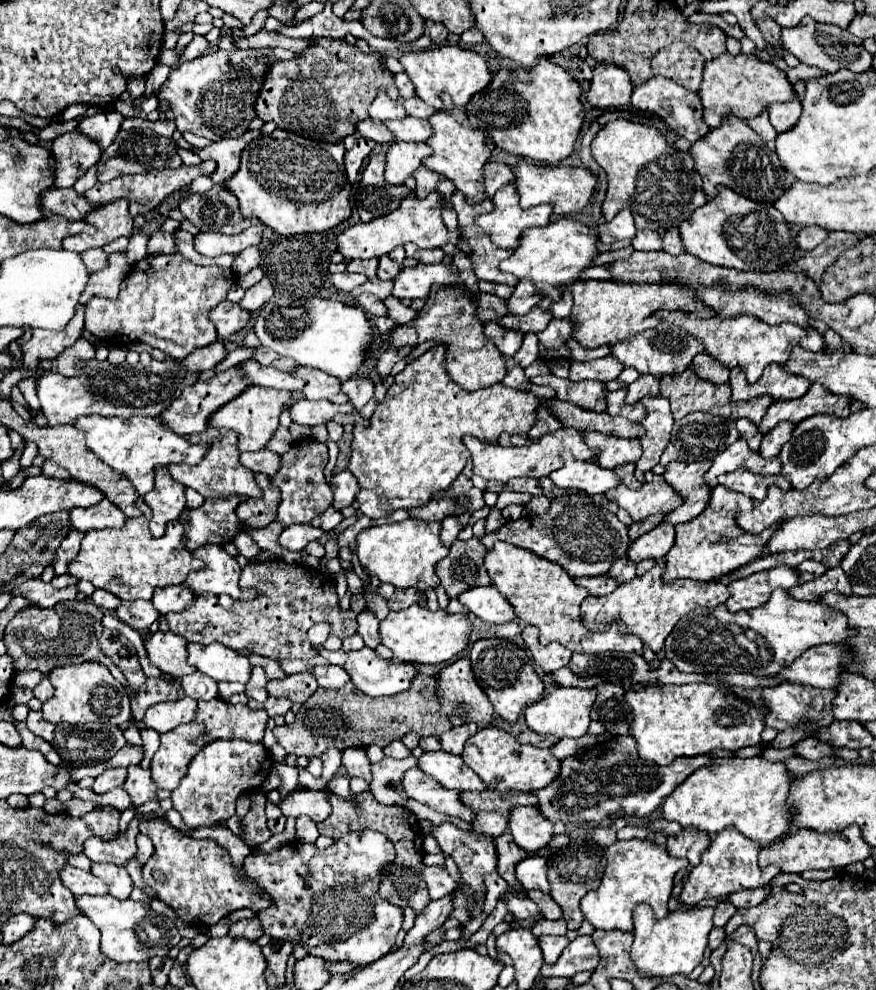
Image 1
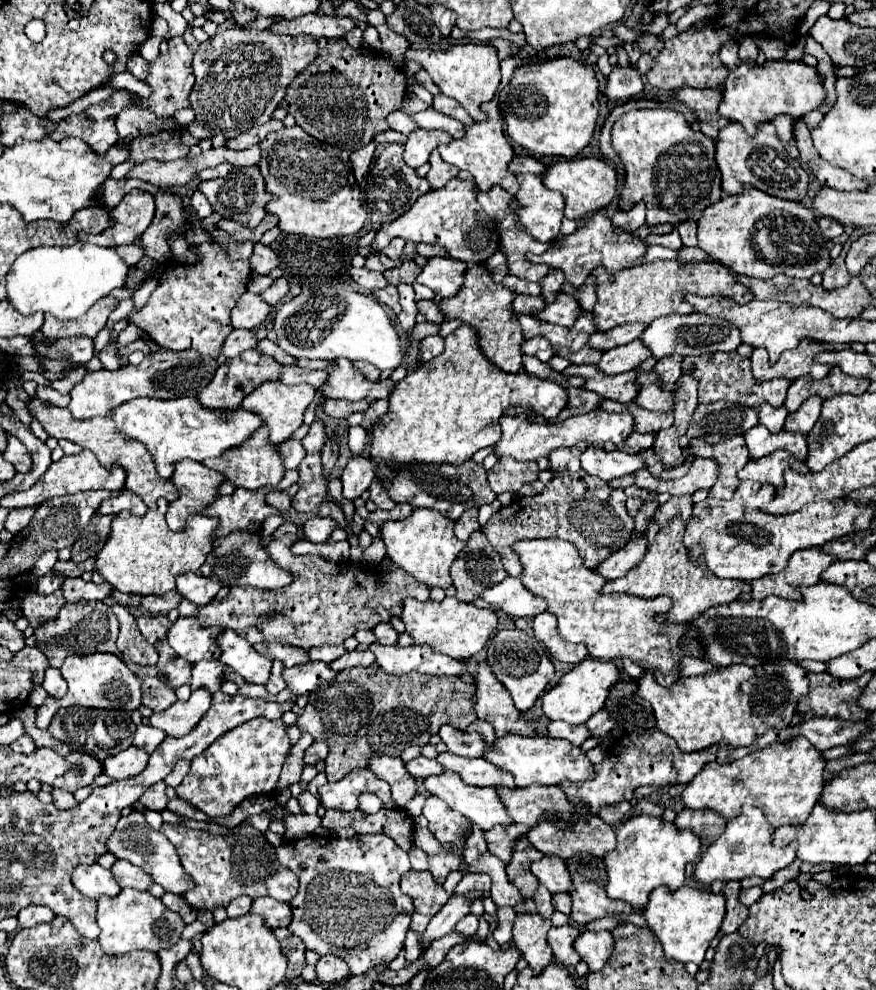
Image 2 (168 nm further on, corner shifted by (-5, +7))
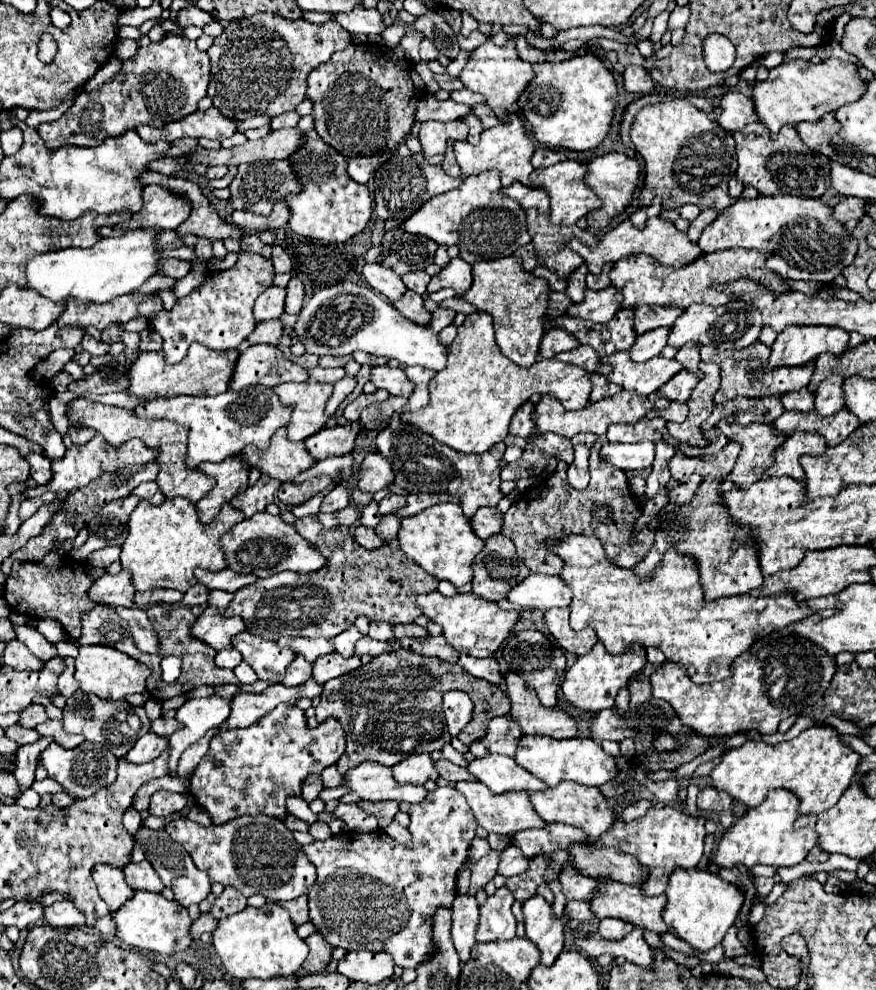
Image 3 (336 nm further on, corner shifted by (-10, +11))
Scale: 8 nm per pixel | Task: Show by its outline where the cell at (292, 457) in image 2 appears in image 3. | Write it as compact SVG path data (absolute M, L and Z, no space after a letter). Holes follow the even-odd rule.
M360 420L336 424L332 428L324 428L318 434L310 436L308 440L304 440L304 444L308 452L318 460L324 460L328 456L344 456L354 450L354 442L360 428L362 428Z

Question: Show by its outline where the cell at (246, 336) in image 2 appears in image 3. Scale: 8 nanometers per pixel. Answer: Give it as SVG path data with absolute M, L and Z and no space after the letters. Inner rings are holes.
M268 320L268 322L258 322L256 330L248 336L250 344L280 344L280 336L284 332L284 322L282 320Z

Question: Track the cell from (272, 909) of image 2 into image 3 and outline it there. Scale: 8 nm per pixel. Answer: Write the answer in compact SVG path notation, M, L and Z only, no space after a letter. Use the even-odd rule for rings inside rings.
M300 896L296 900L290 900L290 902L278 902L282 908L286 908L294 920L294 924L304 924L304 922L310 922L308 918L308 898L306 896Z

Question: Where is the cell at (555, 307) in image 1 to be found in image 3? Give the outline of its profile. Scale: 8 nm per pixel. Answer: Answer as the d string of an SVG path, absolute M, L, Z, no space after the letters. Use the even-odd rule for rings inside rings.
M606 264L598 276L588 276L588 288L592 288L592 290L604 290L604 288L608 288L610 286L610 278L608 278L610 270L612 270L612 266Z

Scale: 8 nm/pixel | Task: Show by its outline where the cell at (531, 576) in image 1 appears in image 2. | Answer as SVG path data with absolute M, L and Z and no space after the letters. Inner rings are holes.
M519 540L519 542L515 542L513 552L519 556L521 566L523 566L523 572L521 572L523 586L527 586L527 590L531 590L531 594L547 600L547 612L551 612L557 618L559 636L567 642L583 642L591 656L595 656L599 660L631 658L641 668L651 670L655 674L657 682L663 684L663 686L669 686L675 680L679 680L677 666L679 666L679 660L683 656L703 658L703 650L701 650L699 642L687 640L687 646L683 646L683 650L679 650L683 632L687 630L687 624L667 624L667 626L663 626L663 624L657 624L653 620L655 614L671 608L671 598L663 596L663 598L643 600L643 598L627 596L627 594L601 594L601 588L607 580L583 566L581 556L577 554L577 548L571 542L565 542L565 540Z

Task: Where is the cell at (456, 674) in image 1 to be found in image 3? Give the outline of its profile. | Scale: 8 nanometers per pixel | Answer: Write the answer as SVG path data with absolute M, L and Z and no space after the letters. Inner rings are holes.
M510 671L506 676L508 696L512 700L510 716L522 726L524 734L550 736L556 740L578 736L576 720L560 708L544 708L536 698L536 692L530 690L516 672Z

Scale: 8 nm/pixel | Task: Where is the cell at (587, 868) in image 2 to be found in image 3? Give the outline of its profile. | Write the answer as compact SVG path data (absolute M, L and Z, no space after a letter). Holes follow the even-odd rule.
M600 882L598 896L590 902L598 920L602 918L620 918L644 930L656 934L672 932L664 922L660 910L664 910L664 894L646 896L640 894L640 888L632 888L620 882Z

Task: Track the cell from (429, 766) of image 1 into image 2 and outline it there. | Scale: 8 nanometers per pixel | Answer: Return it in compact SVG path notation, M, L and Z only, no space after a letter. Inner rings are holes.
M441 752L437 756L437 762L455 774L461 776L463 782L471 786L509 786L515 788L513 776L507 774L505 770L483 762L483 758L463 758L451 752Z

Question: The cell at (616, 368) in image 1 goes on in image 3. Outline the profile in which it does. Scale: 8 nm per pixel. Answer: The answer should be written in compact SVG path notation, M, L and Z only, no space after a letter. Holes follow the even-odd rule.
M656 328L638 336L636 344L628 352L634 362L646 362L654 356L660 356L666 344L668 344L668 328Z

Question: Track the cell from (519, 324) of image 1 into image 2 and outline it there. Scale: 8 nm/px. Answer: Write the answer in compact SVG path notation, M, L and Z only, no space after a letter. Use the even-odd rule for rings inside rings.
M559 292L553 304L547 304L543 310L533 312L535 318L549 322L549 324L559 324L559 326L573 326L575 318L579 316L581 308L577 304L577 300L569 294Z

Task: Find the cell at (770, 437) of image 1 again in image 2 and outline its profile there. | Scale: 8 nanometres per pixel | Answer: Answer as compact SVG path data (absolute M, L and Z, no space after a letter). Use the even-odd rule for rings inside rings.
M809 398L797 412L793 412L793 414L787 416L787 422L785 422L783 430L807 434L813 428L813 422L819 418L821 402L823 402L821 398Z

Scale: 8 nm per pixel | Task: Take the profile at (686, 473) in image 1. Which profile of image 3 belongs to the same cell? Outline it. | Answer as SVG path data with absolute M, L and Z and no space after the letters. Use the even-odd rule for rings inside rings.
M720 420L718 428L734 442L742 444L740 456L736 460L734 470L730 472L730 480L738 488L748 488L764 476L764 470L772 466L772 450L784 444L788 434L776 434L772 424L750 422L748 426L728 424Z

